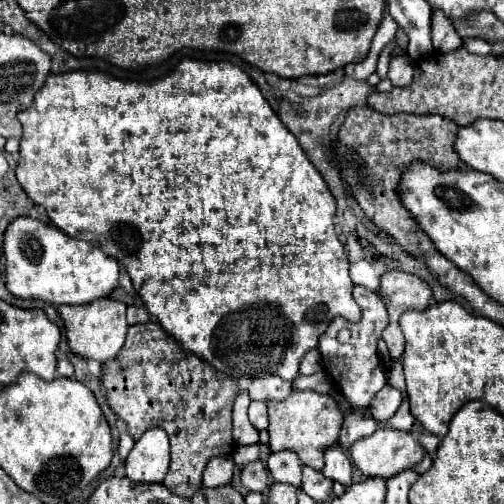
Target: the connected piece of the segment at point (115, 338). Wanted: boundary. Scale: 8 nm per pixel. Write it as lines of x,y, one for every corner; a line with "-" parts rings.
98,298
96,302
88,302
88,306
58,306
58,314
64,320
70,352
74,352
80,358
106,362
110,358
116,358
116,354
124,346
128,324
126,324
126,304
120,300

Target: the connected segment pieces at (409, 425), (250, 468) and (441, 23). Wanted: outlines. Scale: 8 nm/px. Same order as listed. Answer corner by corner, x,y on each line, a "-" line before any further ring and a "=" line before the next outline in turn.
408,400
402,402
400,410
394,414
392,420
386,420
382,422
380,426
388,426
388,428
398,428
398,430
406,430
406,432
420,432
422,430
422,424
410,414
410,408
408,408
=
260,460
242,468
242,484
252,492
264,492
268,488
268,470
=
432,8
432,46
438,52
450,52
458,50
462,46
462,38
456,34
452,22
444,16
444,12

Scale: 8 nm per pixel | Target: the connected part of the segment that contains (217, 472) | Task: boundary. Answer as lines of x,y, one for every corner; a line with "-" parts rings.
212,458
212,462
208,462
208,466
204,470
202,486
204,488
216,488
216,486
230,484
234,468
236,468
236,464
232,458

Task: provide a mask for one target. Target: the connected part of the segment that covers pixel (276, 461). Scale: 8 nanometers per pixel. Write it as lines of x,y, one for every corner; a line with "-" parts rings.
288,450
272,452
268,458
268,470
276,482
290,482
294,486
300,486
302,462
296,454
292,454

